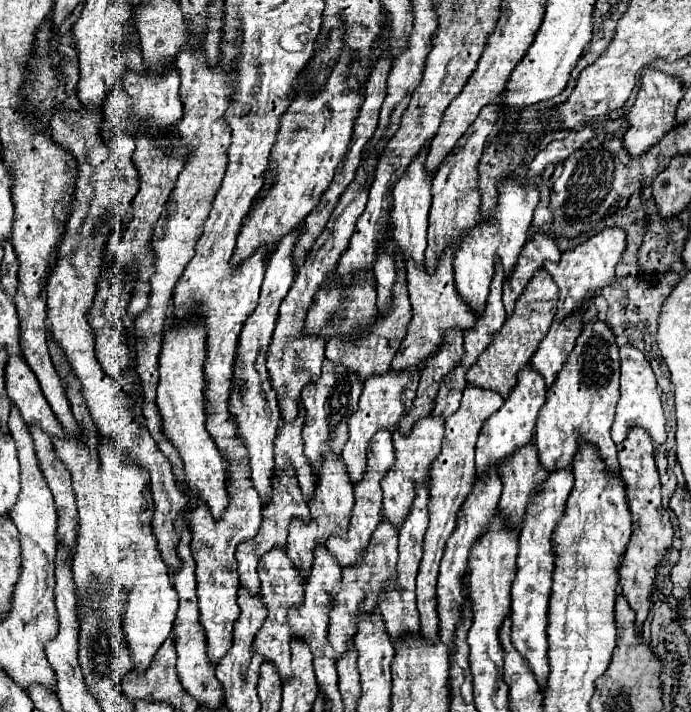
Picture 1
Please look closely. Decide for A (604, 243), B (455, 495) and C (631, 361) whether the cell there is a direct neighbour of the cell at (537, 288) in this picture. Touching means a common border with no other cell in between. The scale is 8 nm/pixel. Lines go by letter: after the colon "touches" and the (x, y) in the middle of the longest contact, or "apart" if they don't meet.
A: touches (557, 287)
B: touches (487, 388)
C: apart

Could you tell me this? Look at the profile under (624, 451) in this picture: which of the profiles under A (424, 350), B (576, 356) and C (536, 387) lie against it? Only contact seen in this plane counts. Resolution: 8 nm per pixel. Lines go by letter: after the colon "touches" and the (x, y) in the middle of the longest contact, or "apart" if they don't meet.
A: apart
B: touches (617, 459)
C: apart

